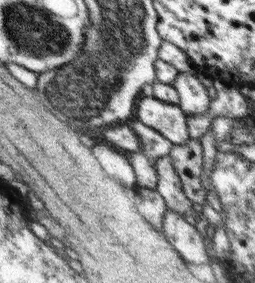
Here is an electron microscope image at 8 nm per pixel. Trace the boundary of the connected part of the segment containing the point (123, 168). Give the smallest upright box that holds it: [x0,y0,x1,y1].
[91,143,136,190]

